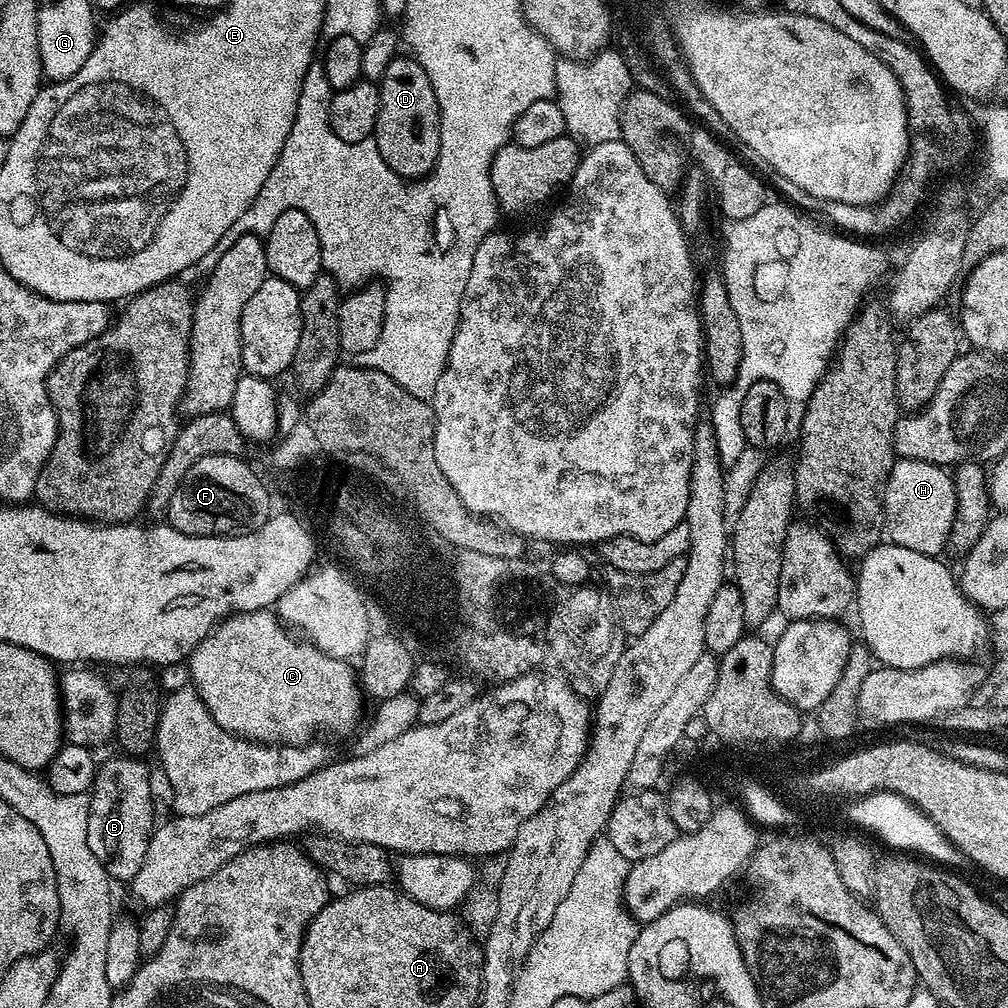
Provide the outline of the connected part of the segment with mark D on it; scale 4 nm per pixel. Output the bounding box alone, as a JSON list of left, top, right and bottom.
[374,58,440,181]

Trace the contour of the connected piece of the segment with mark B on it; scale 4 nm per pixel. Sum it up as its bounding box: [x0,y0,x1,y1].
[86,754,157,882]

